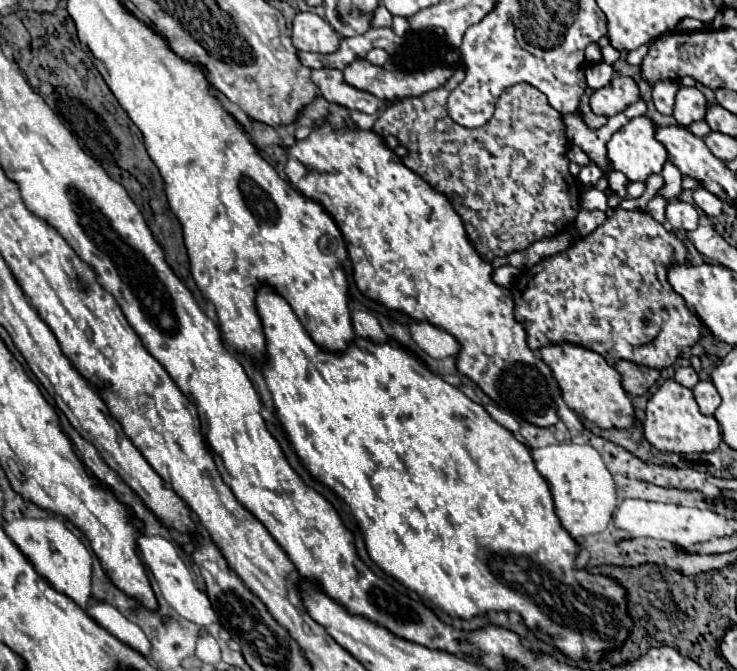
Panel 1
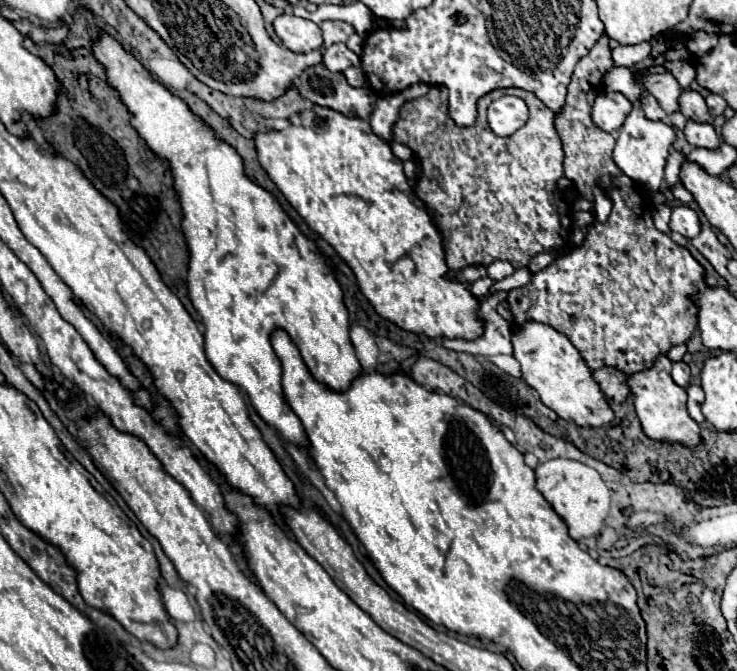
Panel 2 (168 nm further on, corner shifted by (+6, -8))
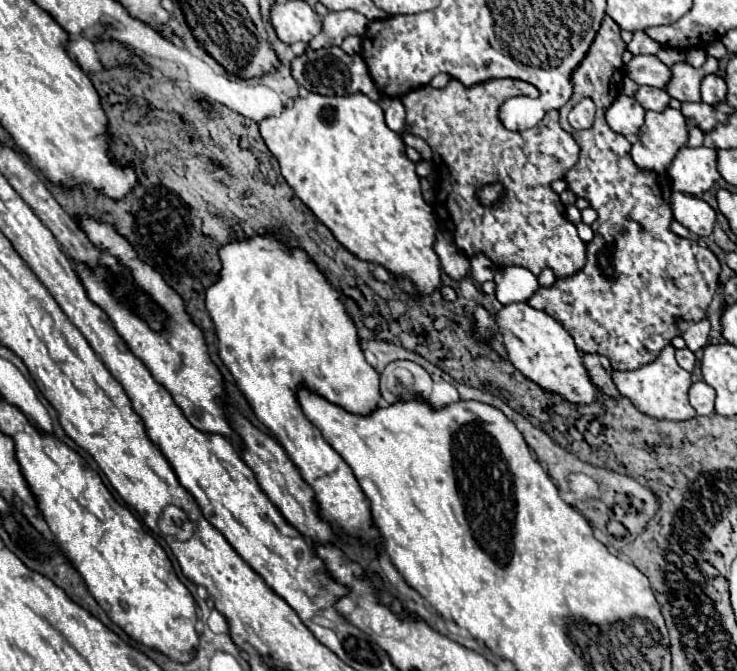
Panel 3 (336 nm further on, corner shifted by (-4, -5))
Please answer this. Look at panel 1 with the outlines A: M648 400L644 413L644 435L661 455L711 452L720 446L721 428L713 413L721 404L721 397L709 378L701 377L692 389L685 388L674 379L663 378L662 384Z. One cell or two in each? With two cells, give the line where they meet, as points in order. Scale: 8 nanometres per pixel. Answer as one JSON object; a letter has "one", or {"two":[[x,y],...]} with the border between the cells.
{"A":{"two":[[692,389],[691,391],[698,409],[705,415],[712,417]]}}

